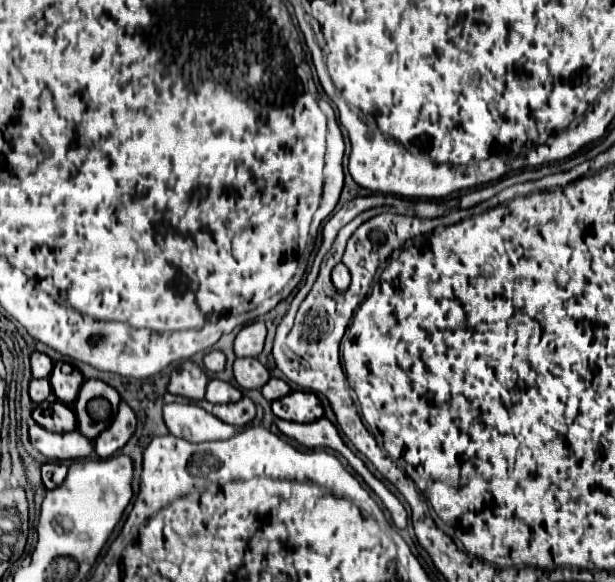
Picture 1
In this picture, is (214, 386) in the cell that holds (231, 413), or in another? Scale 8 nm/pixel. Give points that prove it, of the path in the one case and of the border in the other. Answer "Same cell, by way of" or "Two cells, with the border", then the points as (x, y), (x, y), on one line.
Two cells, with the border (205, 399), (207, 400), (207, 402), (212, 402), (213, 404), (230, 404), (239, 402), (239, 400), (243, 399), (244, 397)

